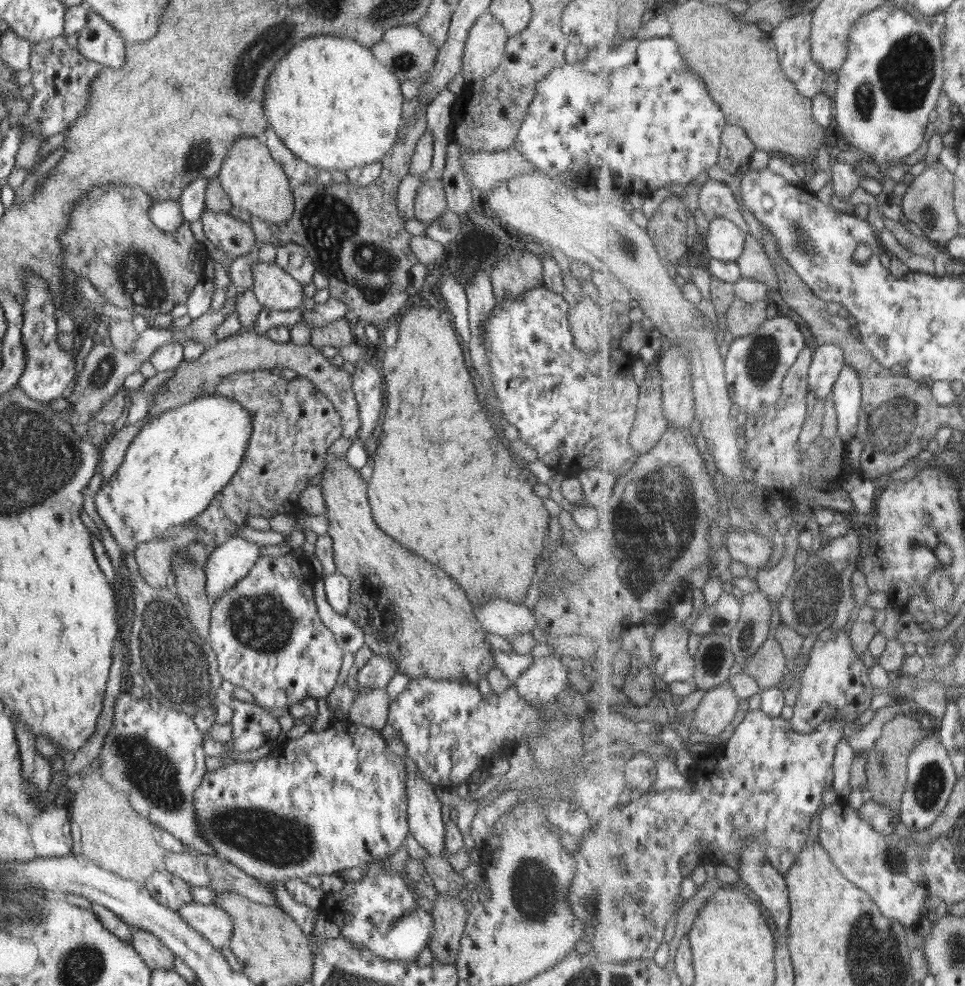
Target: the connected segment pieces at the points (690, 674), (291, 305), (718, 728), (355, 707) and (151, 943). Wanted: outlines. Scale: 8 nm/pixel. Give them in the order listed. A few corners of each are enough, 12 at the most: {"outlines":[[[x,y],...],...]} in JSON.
{"outlines":[[[670,620],[652,640],[664,682],[692,680],[697,656],[683,622]],[[258,262],[251,289],[263,308],[303,307],[304,287],[276,263]],[[730,681],[711,689],[691,729],[724,734],[741,711]],[[360,688],[348,721],[382,729],[390,701],[386,689]],[[133,930],[135,952],[150,970],[175,970],[174,953],[160,940]]]}

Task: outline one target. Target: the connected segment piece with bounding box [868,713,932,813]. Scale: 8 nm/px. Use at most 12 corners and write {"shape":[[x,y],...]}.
{"shape":[[900,713],[870,751],[873,800],[902,813],[910,757],[932,732]]}

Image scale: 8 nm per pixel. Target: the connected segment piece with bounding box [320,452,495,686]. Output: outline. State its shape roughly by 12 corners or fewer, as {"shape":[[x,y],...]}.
{"shape":[[320,482],[346,616],[410,678],[478,686],[468,594],[376,525],[367,482]]}

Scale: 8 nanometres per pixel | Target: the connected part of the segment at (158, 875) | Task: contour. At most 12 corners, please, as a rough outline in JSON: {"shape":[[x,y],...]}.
{"shape":[[154,872],[146,888],[154,899],[172,911],[193,902],[190,885]]}

